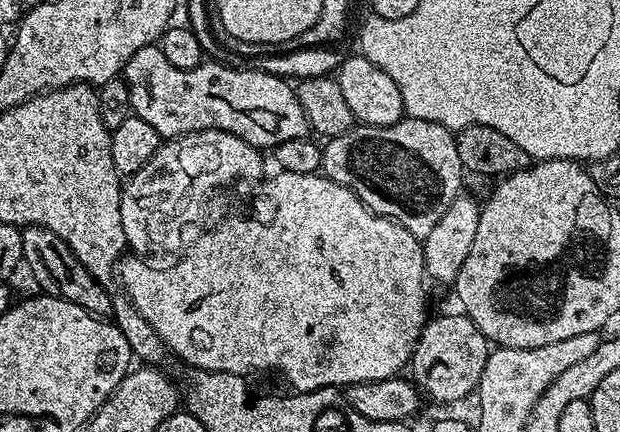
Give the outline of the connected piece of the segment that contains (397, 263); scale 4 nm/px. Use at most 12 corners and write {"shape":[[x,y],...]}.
{"shape":[[325,175],[116,281],[198,371],[399,376],[422,241]]}

